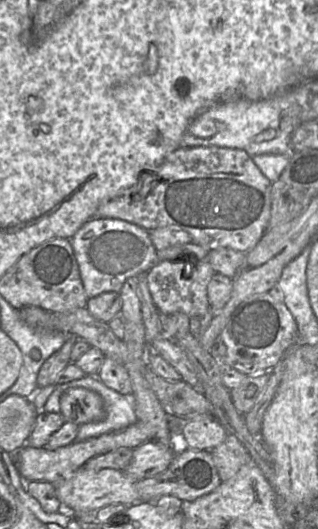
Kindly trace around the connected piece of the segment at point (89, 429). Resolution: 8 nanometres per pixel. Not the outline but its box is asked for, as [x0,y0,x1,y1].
[64,375,138,442]

